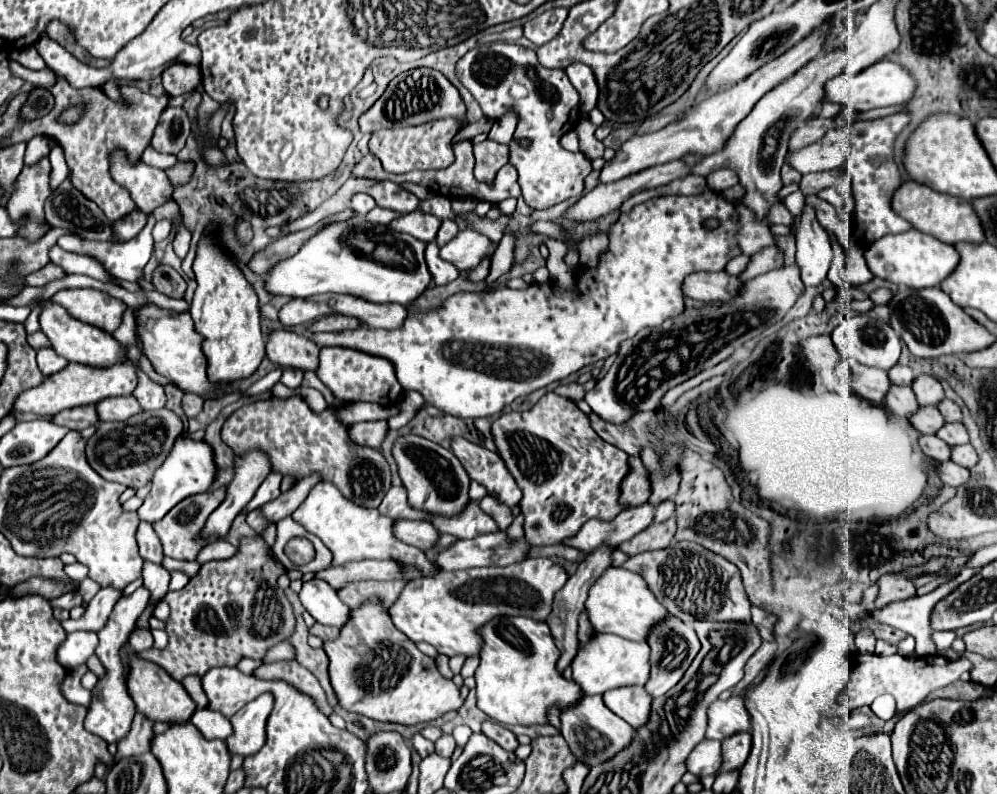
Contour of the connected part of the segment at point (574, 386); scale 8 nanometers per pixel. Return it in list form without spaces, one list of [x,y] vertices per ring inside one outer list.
[[[591,378],[591,380],[589,380],[589,382],[585,382],[585,384],[579,384],[579,382],[561,384],[561,386],[557,386],[553,392],[555,392],[555,394],[559,394],[559,396],[569,398],[569,400],[573,400],[573,402],[579,402],[579,400],[585,396],[585,392],[587,392],[587,390],[591,390],[591,388],[595,386],[595,382],[597,382],[597,378]]]

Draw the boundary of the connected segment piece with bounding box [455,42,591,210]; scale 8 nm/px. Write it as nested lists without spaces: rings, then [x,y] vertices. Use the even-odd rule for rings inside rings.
[[[495,42],[483,44],[469,50],[455,66],[457,78],[479,102],[483,114],[491,120],[503,118],[507,112],[515,112],[519,118],[517,132],[511,146],[509,162],[519,170],[519,186],[523,200],[533,210],[545,210],[567,198],[583,194],[583,180],[591,172],[591,160],[581,152],[567,152],[561,148],[559,138],[577,126],[579,110],[579,92],[571,86],[563,70],[547,70],[537,62],[535,50]],[[523,86],[525,94],[515,88]],[[519,138],[529,138],[531,146],[527,150],[517,146]]]

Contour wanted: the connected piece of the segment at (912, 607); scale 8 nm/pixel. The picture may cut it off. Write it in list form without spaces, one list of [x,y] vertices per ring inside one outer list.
[[[964,569],[953,580],[940,585],[934,591],[923,596],[903,600],[903,602],[893,602],[887,608],[875,610],[873,616],[883,624],[889,624],[889,626],[899,628],[905,634],[913,636],[917,656],[934,655],[936,648],[935,642],[933,642],[933,628],[931,628],[931,612],[940,600],[963,582],[969,580],[974,574],[973,569]]]

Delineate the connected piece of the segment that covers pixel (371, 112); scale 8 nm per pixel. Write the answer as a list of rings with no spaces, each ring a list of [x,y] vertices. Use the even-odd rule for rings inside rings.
[[[417,68],[399,74],[393,78],[385,90],[385,94],[359,118],[361,132],[377,132],[383,128],[405,128],[405,126],[421,126],[427,122],[435,122],[441,118],[457,118],[461,120],[461,128],[467,124],[465,102],[459,98],[457,88],[443,78],[443,74],[431,68]]]

